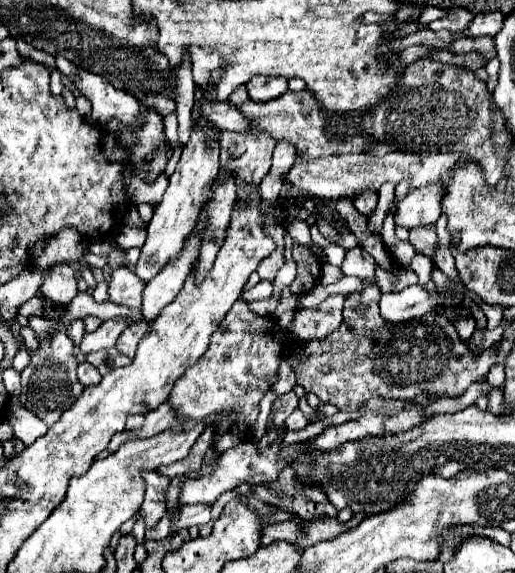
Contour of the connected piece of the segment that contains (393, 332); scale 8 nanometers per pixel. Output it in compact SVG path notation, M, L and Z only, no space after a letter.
M353 293L345 301L343 309L343 323L331 337L325 337L325 341L309 341L305 347L307 359L301 359L301 363L295 369L297 385L301 385L305 391L315 393L321 401L337 405L341 411L357 411L367 399L379 395L379 397L393 397L393 399L411 399L419 393L435 393L437 397L459 397L465 393L465 389L483 379L489 369L495 365L499 347L485 349L477 359L473 359L473 349L457 337L457 331L451 321L447 321L443 315L425 315L421 319L401 321L399 325L391 325L391 321L383 321L379 317L379 305L361 305L359 295Z

